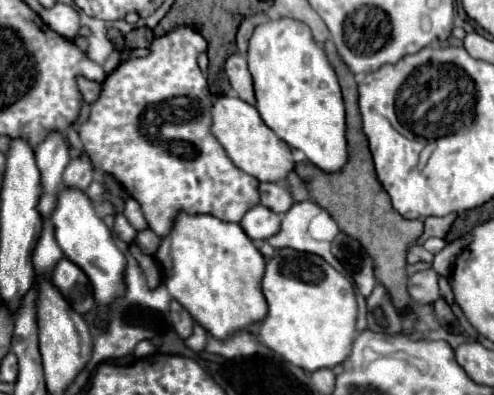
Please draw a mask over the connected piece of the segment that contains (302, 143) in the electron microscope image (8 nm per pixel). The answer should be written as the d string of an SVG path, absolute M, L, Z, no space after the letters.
M292 18L256 26L248 48L248 68L254 80L256 110L266 126L290 148L302 150L320 170L338 172L348 158L342 94L336 74L308 26Z

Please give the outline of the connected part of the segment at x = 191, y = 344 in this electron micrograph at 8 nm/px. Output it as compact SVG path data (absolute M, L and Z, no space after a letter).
M200 324L194 326L194 332L192 332L192 336L186 340L186 346L188 346L190 350L194 350L194 352L202 352L202 350L204 350L204 346L206 346L206 330L204 330Z

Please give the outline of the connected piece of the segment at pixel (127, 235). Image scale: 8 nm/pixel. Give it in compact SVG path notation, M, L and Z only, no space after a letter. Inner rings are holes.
M118 214L118 216L116 216L116 222L114 222L114 234L116 234L122 242L132 244L132 242L134 242L134 236L136 236L136 230L132 228L132 224L130 224L122 214Z

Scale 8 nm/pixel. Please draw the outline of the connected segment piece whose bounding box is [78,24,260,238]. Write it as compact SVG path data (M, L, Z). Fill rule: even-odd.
M182 24L182 26L176 26L174 30L170 30L168 34L164 36L158 36L152 40L150 44L150 54L144 56L144 58L128 58L124 62L120 62L120 66L110 72L106 76L106 80L102 82L102 92L98 96L98 100L90 106L90 116L88 120L80 126L78 134L80 134L80 142L84 146L84 152L90 156L94 168L106 172L106 174L112 174L124 188L126 192L136 198L136 202L140 202L140 208L144 212L144 218L148 222L148 226L154 230L156 236L164 236L168 234L168 230L172 228L172 220L176 216L178 210L186 210L188 214L212 214L220 220L226 220L226 222L240 222L242 216L260 202L260 194L258 194L258 180L254 176L248 176L246 172L242 172L240 168L236 168L232 164L232 160L228 158L226 150L220 146L220 142L212 136L210 132L210 124L212 124L212 118L210 118L210 108L212 108L212 94L208 90L208 82L206 82L206 76L202 74L202 70L198 68L198 56L202 52L208 50L208 42L206 38L194 28L194 26L188 26L188 24Z

